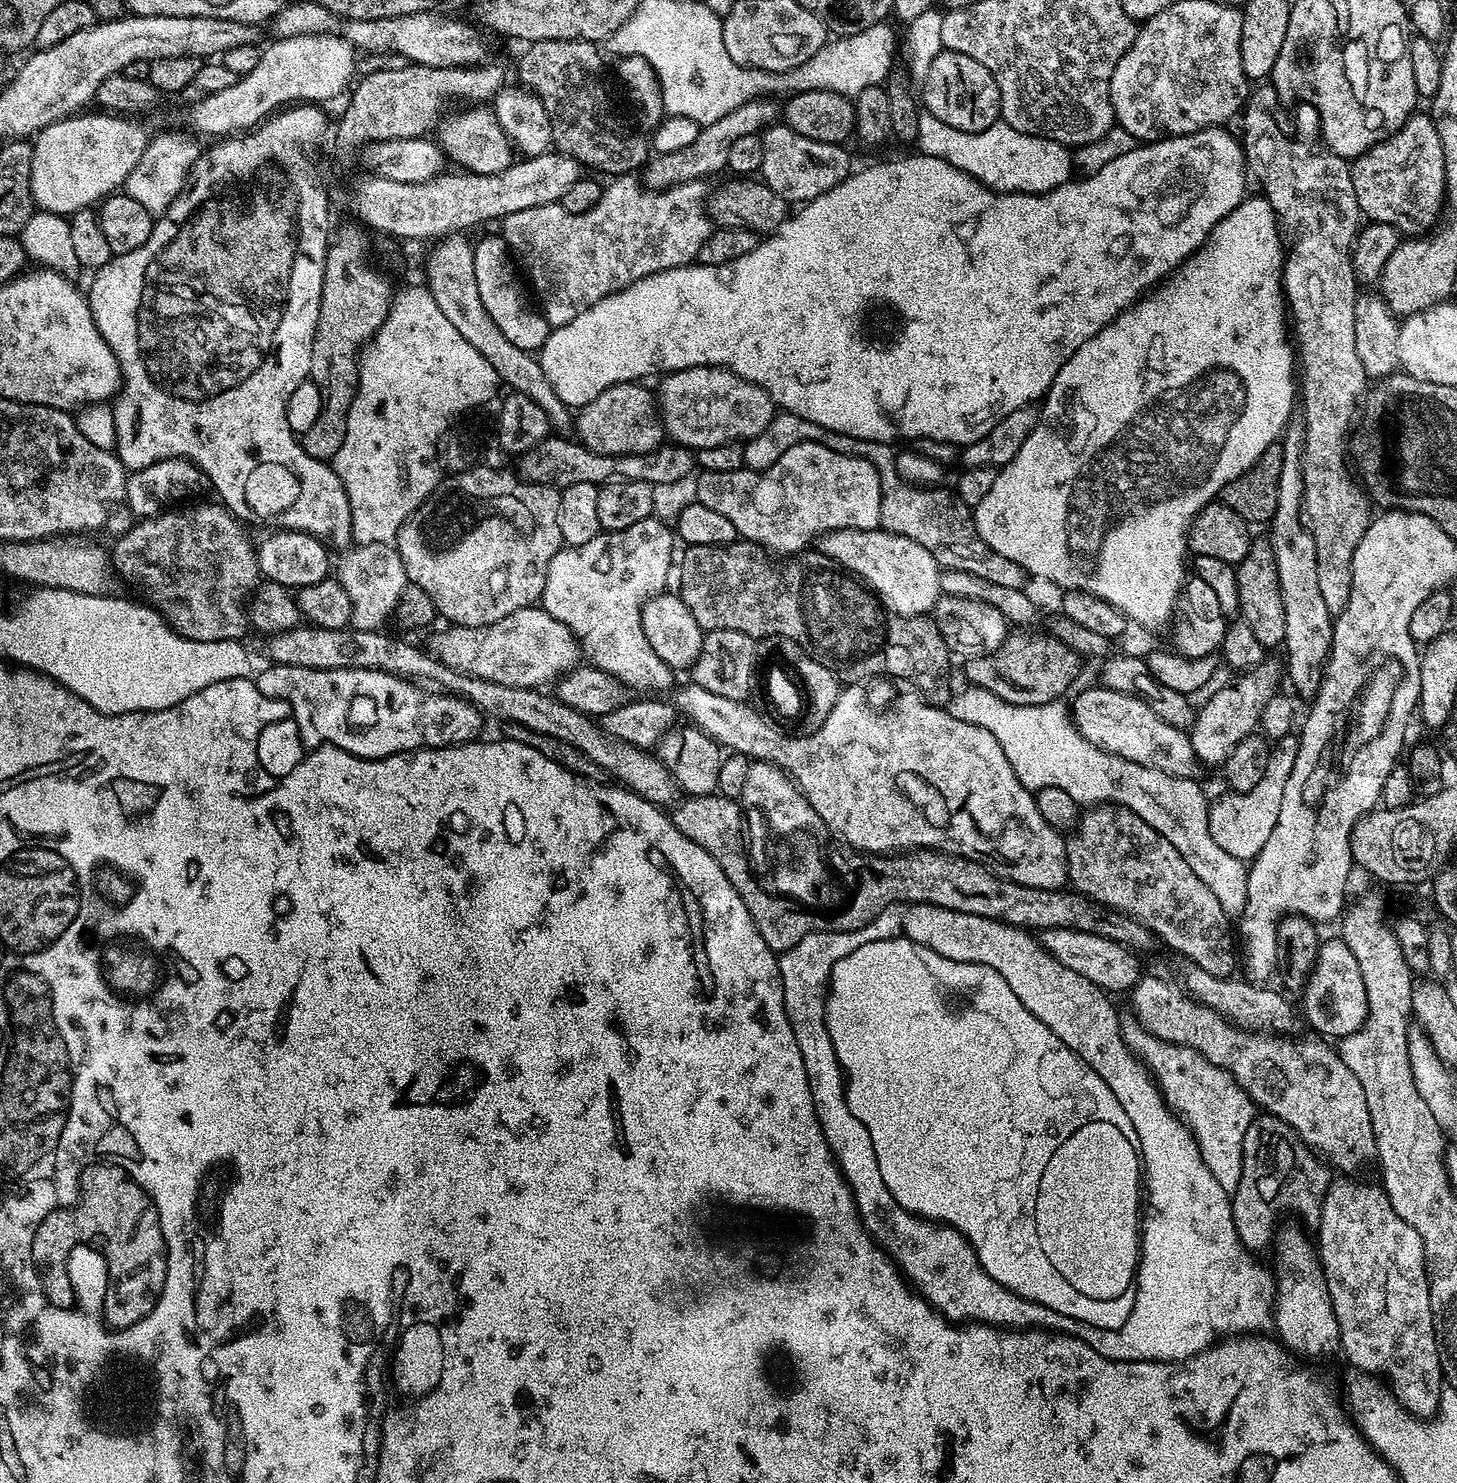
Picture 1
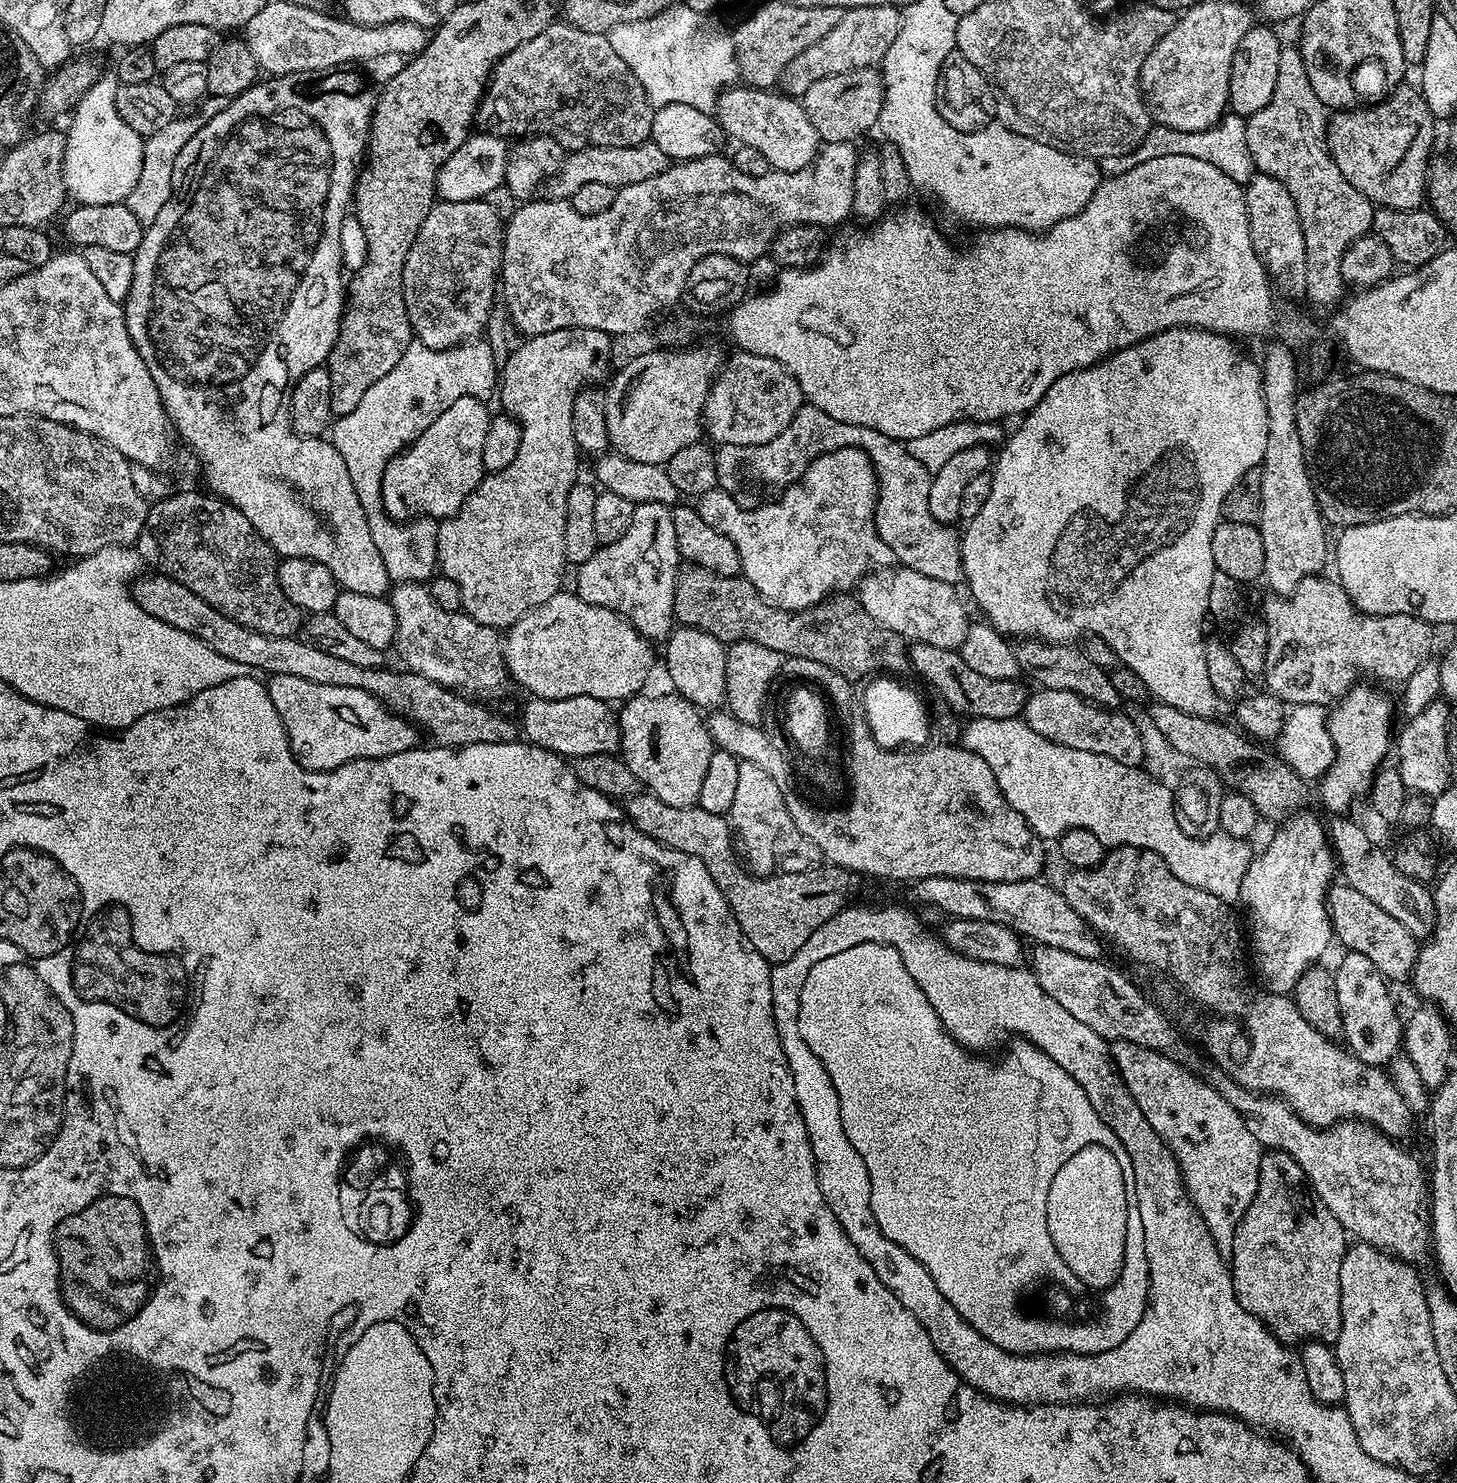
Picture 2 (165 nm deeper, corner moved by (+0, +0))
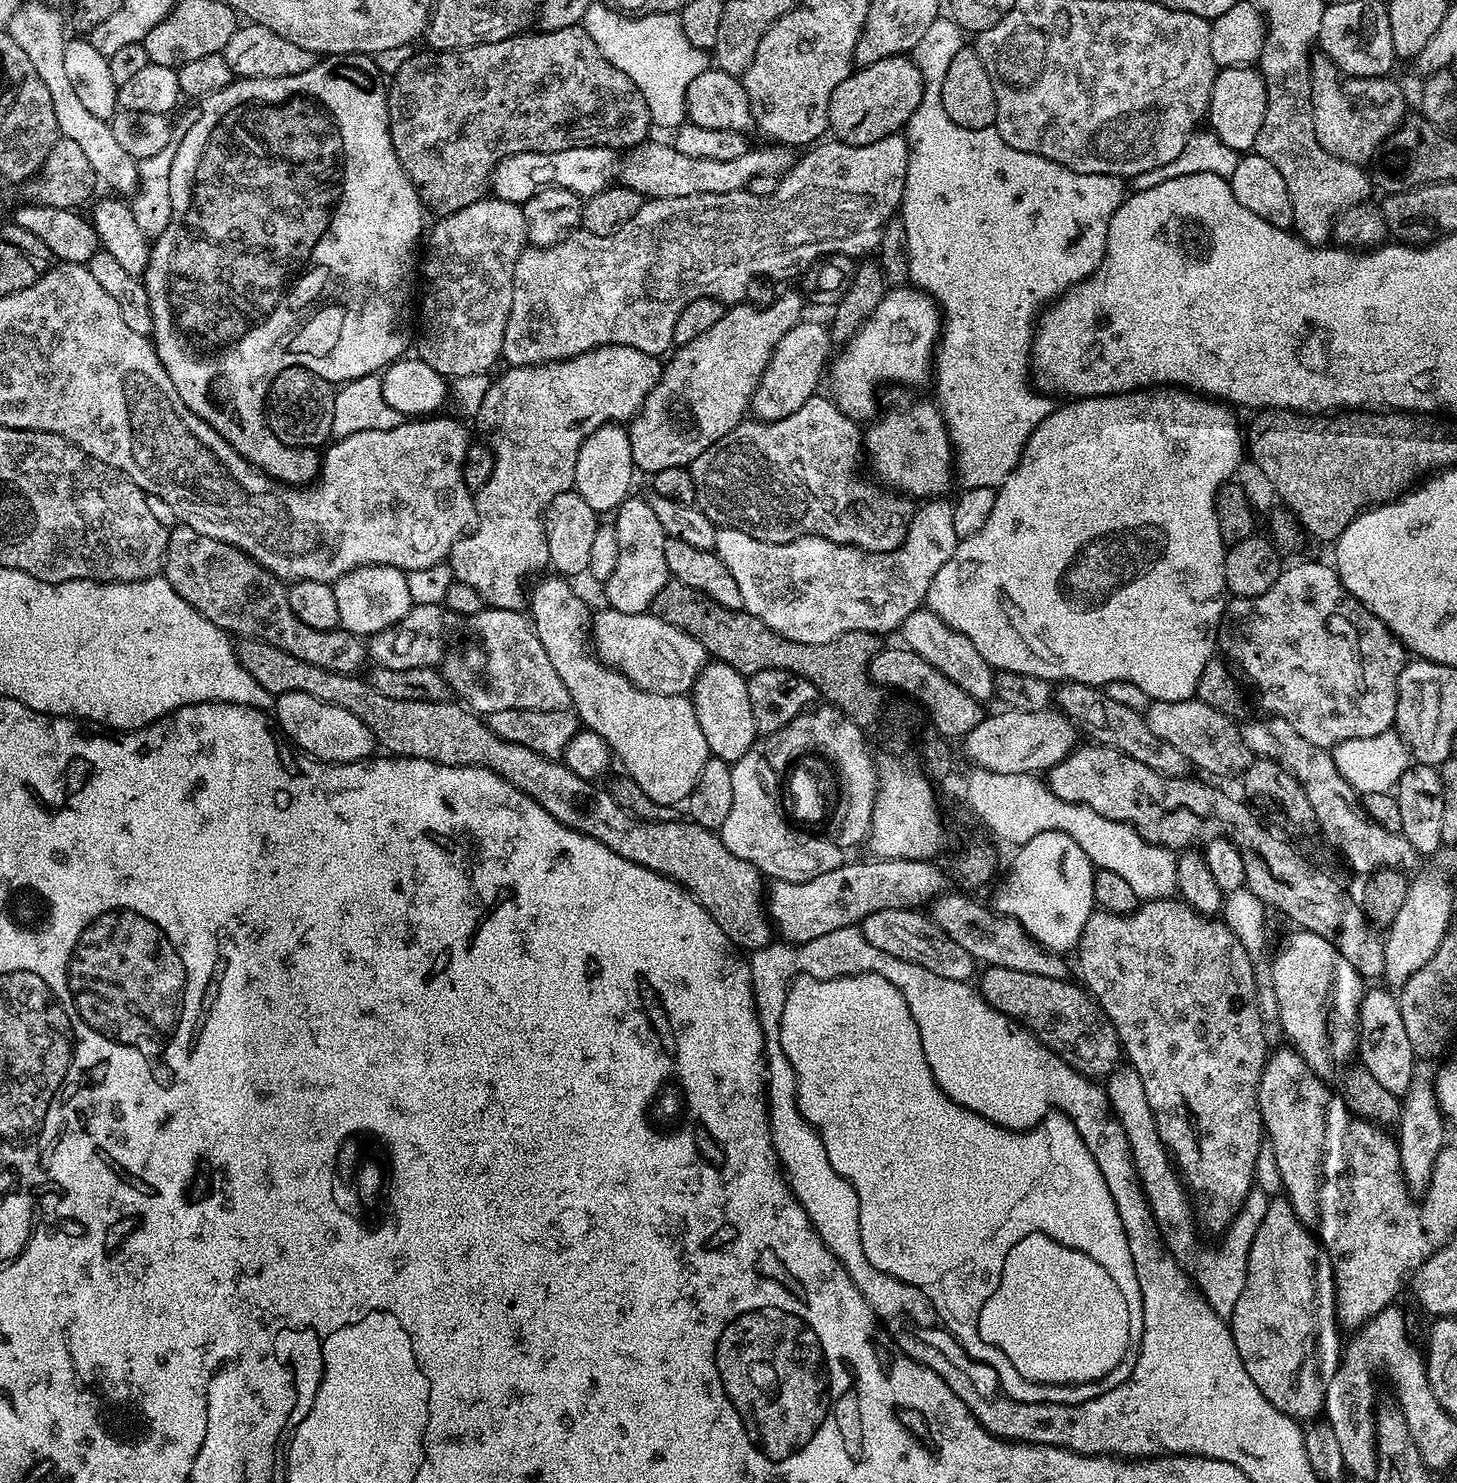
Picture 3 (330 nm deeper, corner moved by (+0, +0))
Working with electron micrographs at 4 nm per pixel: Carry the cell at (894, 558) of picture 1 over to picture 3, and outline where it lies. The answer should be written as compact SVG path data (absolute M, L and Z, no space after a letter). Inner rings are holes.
M924 606L917 608L914 614L910 614L910 618L906 618L902 635L904 635L903 643L907 647L918 653L926 662L930 662L930 666L946 674L950 682L962 686L962 690L966 690L966 694L970 694L975 700L988 702L988 699L991 701L995 697L994 669L986 662L986 658L982 658L982 654L978 654L978 650L974 650L974 642L970 642L970 638L966 638L961 632L956 632L949 624L942 622L938 614L929 612Z

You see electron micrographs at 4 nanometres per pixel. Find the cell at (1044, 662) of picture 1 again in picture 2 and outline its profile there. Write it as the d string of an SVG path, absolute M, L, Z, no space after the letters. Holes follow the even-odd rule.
M913 643L908 648L908 659L911 671L916 671L942 699L947 707L961 718L994 718L995 720L1015 720L1023 713L1024 703L1030 695L1030 688L1027 683L1020 684L1019 679L1003 680L1002 678L985 678L982 674L977 674L971 666L966 666L966 662L961 658L959 651L942 646L930 646L929 644Z

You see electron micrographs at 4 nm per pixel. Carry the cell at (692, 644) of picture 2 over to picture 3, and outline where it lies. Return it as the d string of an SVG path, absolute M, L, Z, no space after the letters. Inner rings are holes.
M717 659L705 663L699 678L692 685L690 699L696 707L698 726L702 726L702 734L706 734L706 746L711 755L731 762L753 751L755 744L752 743L758 739L754 706L750 704L747 679L734 670L734 666Z

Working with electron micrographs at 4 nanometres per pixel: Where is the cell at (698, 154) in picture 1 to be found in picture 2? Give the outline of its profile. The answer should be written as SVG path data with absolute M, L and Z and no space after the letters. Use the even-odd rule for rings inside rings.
M858 6L845 11L844 16L826 34L826 38L820 38L814 46L807 47L784 72L782 88L787 95L793 98L803 97L814 82L822 78L834 78L834 74L846 74L854 70L862 70L879 65L884 59L886 50L898 38L898 30L902 19L901 9L894 6Z

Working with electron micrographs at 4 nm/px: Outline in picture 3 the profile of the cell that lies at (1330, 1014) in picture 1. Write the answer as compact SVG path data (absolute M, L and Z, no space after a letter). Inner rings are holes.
M1369 987L1361 998L1358 1060L1383 1089L1400 1098L1412 1084L1412 1067L1418 1064L1418 1058L1412 1053L1406 1025L1402 1022L1399 999L1387 987L1379 987Z

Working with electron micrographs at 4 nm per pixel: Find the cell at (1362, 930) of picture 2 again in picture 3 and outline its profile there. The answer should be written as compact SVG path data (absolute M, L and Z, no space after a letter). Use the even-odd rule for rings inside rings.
M1088 742L1085 748L1073 748L1070 755L1062 758L1062 762L1058 762L1046 773L1048 788L1058 794L1058 798L1071 804L1085 804L1090 810L1106 818L1130 824L1138 830L1143 840L1148 840L1151 844L1161 844L1164 848L1173 850L1188 850L1220 836L1231 840L1232 845L1242 854L1246 887L1258 894L1265 906L1271 911L1273 908L1274 911L1281 912L1286 919L1293 920L1297 929L1310 931L1328 940L1363 979L1381 977L1385 968L1384 941L1365 915L1363 907L1357 901L1355 903L1330 875L1316 870L1290 841L1271 832L1242 801L1235 800L1230 793L1223 792L1212 784L1192 779L1188 776L1167 776L1146 766L1146 762L1130 758L1130 754L1122 754L1116 748L1107 748L1105 744L1095 742Z

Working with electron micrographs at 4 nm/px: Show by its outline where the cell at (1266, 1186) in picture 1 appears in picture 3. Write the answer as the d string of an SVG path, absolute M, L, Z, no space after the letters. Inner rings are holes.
M1269 1199L1266 1218L1254 1234L1246 1286L1232 1311L1230 1327L1254 1386L1282 1414L1312 1422L1323 1413L1326 1390L1340 1369L1342 1329L1336 1319L1336 1283L1320 1241L1294 1214L1291 1202L1279 1199Z

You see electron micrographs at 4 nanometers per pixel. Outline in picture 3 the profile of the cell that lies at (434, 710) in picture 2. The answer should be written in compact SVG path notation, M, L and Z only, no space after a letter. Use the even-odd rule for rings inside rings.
M241 639L235 645L235 650L238 662L242 662L244 669L254 678L258 678L259 684L267 692L272 693L273 697L281 696L283 692L301 692L310 694L322 702L342 706L342 710L350 710L354 718L358 718L369 728L377 745L385 753L429 760L446 766L489 768L494 774L506 778L519 792L534 798L534 802L538 802L548 814L558 818L558 822L562 822L567 828L586 834L602 842L602 846L614 850L614 854L646 866L663 876L669 876L681 884L707 910L710 918L718 922L720 929L728 935L728 939L737 949L755 950L766 947L773 939L774 928L766 911L765 877L750 862L730 854L720 835L713 829L693 824L688 818L677 818L674 822L639 820L637 816L630 815L625 808L618 806L618 802L614 802L607 787L599 788L599 783L578 778L578 774L574 774L574 770L570 770L559 759L548 759L534 750L527 749L526 746L499 737L494 730L488 728L487 723L477 713L463 703L452 704L451 699L438 702L406 702L398 698L386 698L386 694L378 694L378 690L374 690L367 679L359 680L359 675L347 676L334 670L322 670L322 666L310 666L310 662L302 662L302 658L294 658L294 654L286 654L286 650L278 650L278 646L270 646L261 640Z

